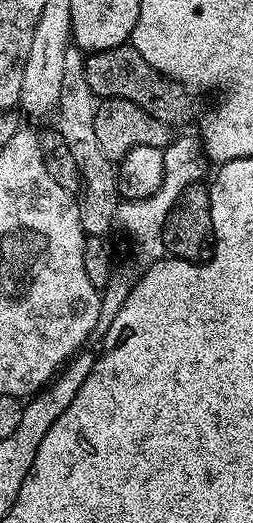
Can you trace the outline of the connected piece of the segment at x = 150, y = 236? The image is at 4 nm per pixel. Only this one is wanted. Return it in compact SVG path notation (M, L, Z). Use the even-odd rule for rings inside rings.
M172 137L171 142L162 147L162 151L164 156L164 176L163 182L157 190L147 198L120 201L115 213L118 229L123 229L131 237L131 242L135 245L135 258L140 262L140 267L143 268L164 257L163 229L165 228L165 220L169 216L177 196L195 182L203 182L205 178L203 173L207 170L208 155L205 153L205 147L198 137Z

